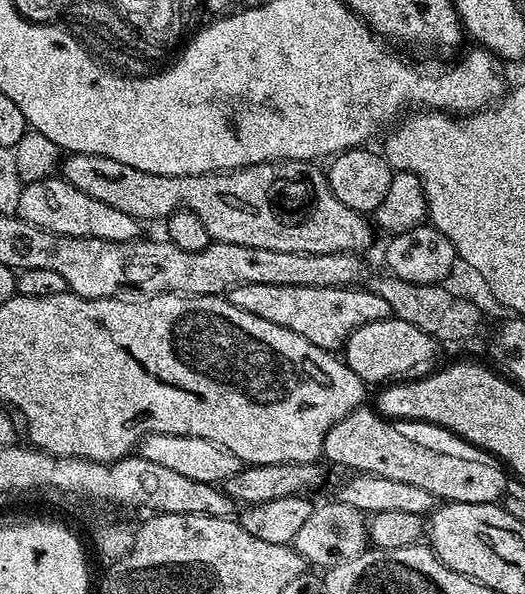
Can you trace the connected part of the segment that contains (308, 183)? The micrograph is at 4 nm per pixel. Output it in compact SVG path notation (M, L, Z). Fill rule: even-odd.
M67 153L60 162L60 174L66 181L80 188L92 200L100 200L143 223L153 218L165 220L177 210L190 210L204 224L208 236L224 244L244 244L248 248L268 248L272 252L304 252L305 254L358 254L374 242L374 230L367 215L340 204L326 183L326 175L317 170L314 162L265 162L252 164L239 170L224 170L216 174L189 174L188 176L164 176L132 168L132 164L120 164L99 154Z

